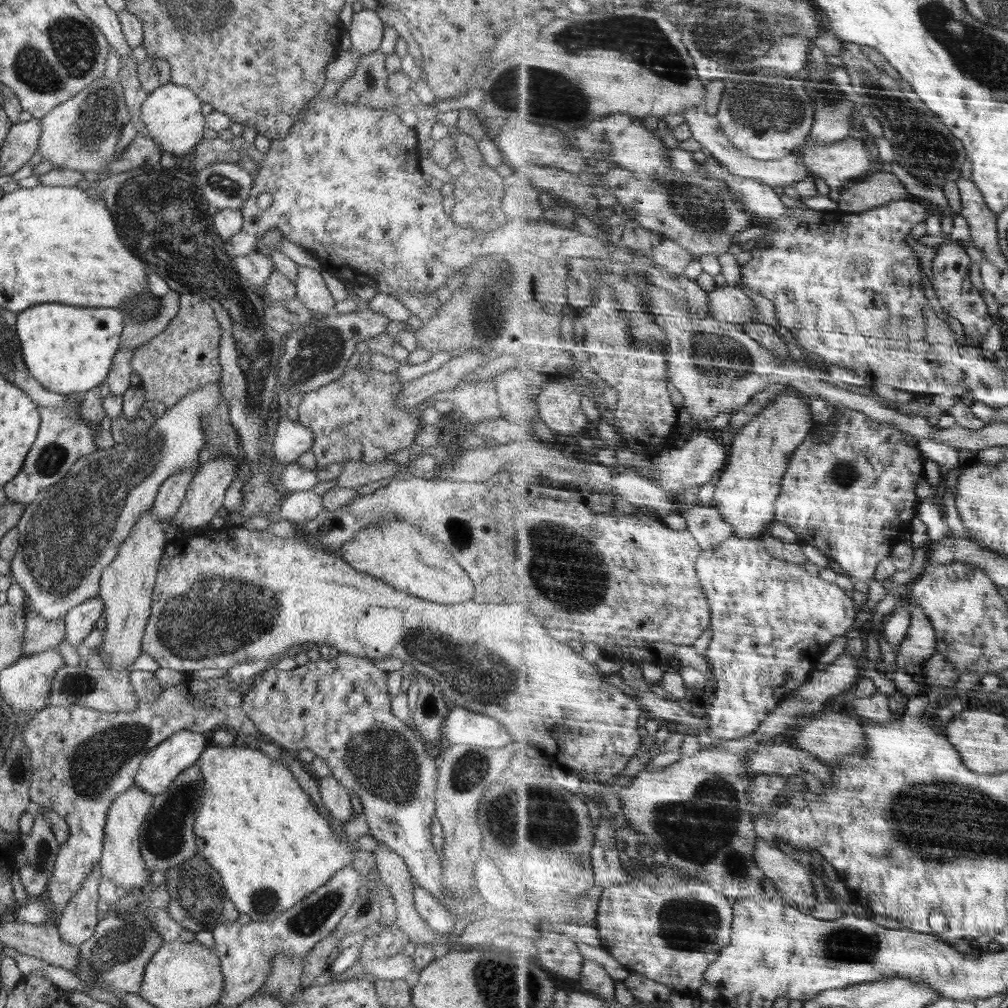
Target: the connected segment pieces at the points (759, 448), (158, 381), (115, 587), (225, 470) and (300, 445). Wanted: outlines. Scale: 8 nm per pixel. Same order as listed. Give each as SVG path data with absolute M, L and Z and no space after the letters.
M792 386L751 422L737 435L729 463L717 478L714 494L714 506L719 508L726 522L736 528L736 536L742 540L762 539L776 522L776 504L783 492L791 458L814 432L816 424L810 406Z
M182 294L180 310L176 317L170 320L166 330L136 348L132 355L130 366L142 378L144 400L164 401L170 408L186 394L218 381L221 376L219 344L222 334L223 330L213 308L198 296Z
M142 512L134 528L128 532L128 538L118 548L112 564L104 568L99 582L99 596L104 602L106 629L96 654L106 664L106 669L124 670L130 668L142 654L142 636L148 624L152 608L152 590L159 572L160 559L167 544L162 521L152 512Z
M218 456L214 460L208 460L204 464L199 464L195 475L190 481L184 501L182 501L178 512L173 516L174 524L178 526L181 533L182 526L187 528L187 532L202 530L209 526L220 507L223 506L228 487L237 478L236 471L237 461L234 458L230 458L230 456Z
M282 418L269 450L278 462L294 463L303 452L311 450L314 438L314 432L310 428L298 421Z

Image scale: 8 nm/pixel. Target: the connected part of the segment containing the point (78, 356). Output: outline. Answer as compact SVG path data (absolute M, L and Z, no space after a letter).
M42 303L17 314L16 329L27 368L46 389L63 395L83 395L107 380L124 325L119 308Z

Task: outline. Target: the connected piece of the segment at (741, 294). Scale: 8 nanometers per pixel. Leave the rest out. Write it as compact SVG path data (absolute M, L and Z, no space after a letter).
M739 286L716 287L709 292L713 305L713 316L722 322L746 324L755 320L756 302Z

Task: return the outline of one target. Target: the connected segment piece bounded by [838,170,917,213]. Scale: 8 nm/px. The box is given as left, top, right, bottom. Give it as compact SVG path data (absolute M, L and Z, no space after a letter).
M873 171L841 191L839 210L862 213L895 200L916 200L894 173Z

